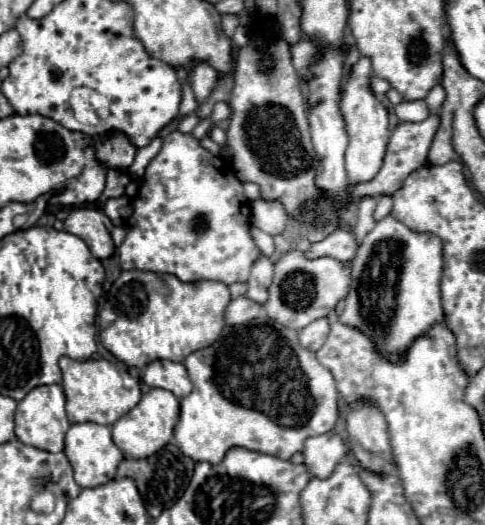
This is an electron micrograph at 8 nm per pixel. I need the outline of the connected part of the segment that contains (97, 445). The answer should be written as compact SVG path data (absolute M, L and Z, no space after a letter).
M93 422L71 424L71 428L65 434L65 454L73 466L75 482L81 488L95 488L111 482L115 478L119 462L123 460L123 452L111 440L111 428Z

